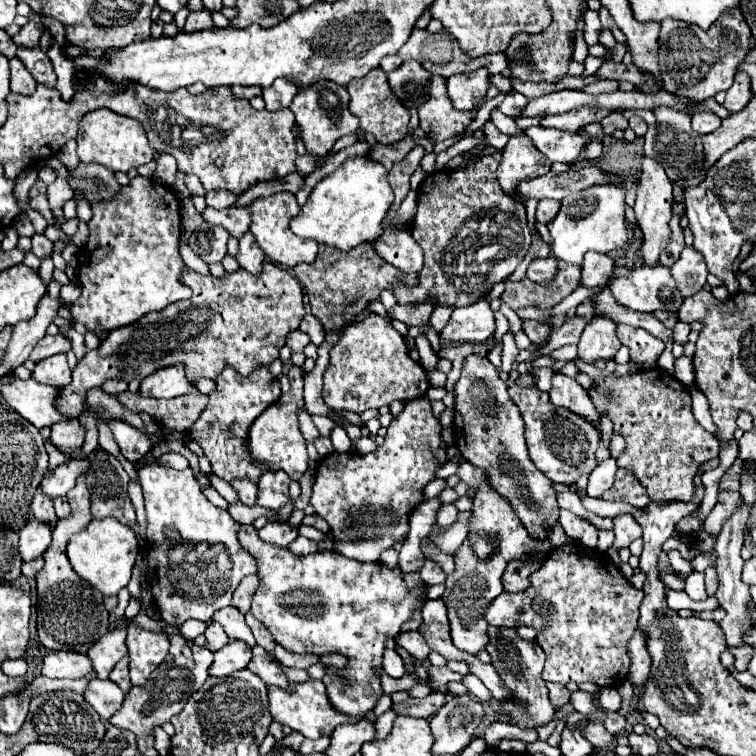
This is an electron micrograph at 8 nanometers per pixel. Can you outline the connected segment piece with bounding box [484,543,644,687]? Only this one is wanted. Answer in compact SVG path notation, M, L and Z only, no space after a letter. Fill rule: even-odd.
M568 543L556 547L544 565L532 575L532 585L524 593L502 593L498 595L484 613L488 625L496 627L520 627L530 625L534 629L542 629L538 635L538 643L546 653L546 665L542 671L544 681L552 683L584 683L592 681L600 687L618 687L628 677L630 657L626 645L638 625L638 605L642 603L644 593L634 589L626 577L622 577L620 569L598 549L582 547L580 543Z

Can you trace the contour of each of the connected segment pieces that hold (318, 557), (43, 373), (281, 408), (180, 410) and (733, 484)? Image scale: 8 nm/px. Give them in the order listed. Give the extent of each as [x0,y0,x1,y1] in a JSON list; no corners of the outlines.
[[238,525,426,717],[32,355,70,387],[246,365,308,481],[118,391,208,435],[718,457,744,491]]

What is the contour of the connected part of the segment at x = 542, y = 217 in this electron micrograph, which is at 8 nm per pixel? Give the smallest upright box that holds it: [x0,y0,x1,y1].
[536,199,560,225]

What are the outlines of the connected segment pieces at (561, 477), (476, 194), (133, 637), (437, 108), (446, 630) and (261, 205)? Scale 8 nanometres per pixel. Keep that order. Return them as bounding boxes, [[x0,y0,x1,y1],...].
[[508,385,600,483],[394,155,532,307],[126,625,170,687],[418,77,472,143],[420,599,468,661],[250,193,318,267]]

